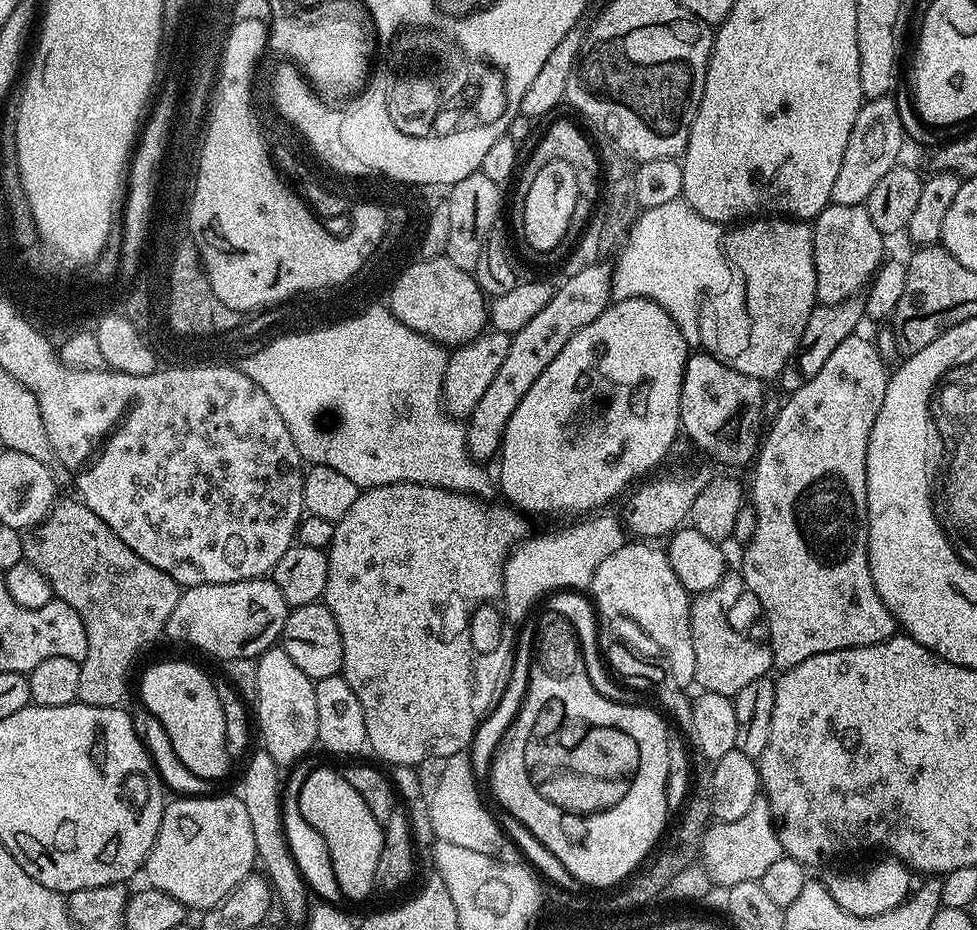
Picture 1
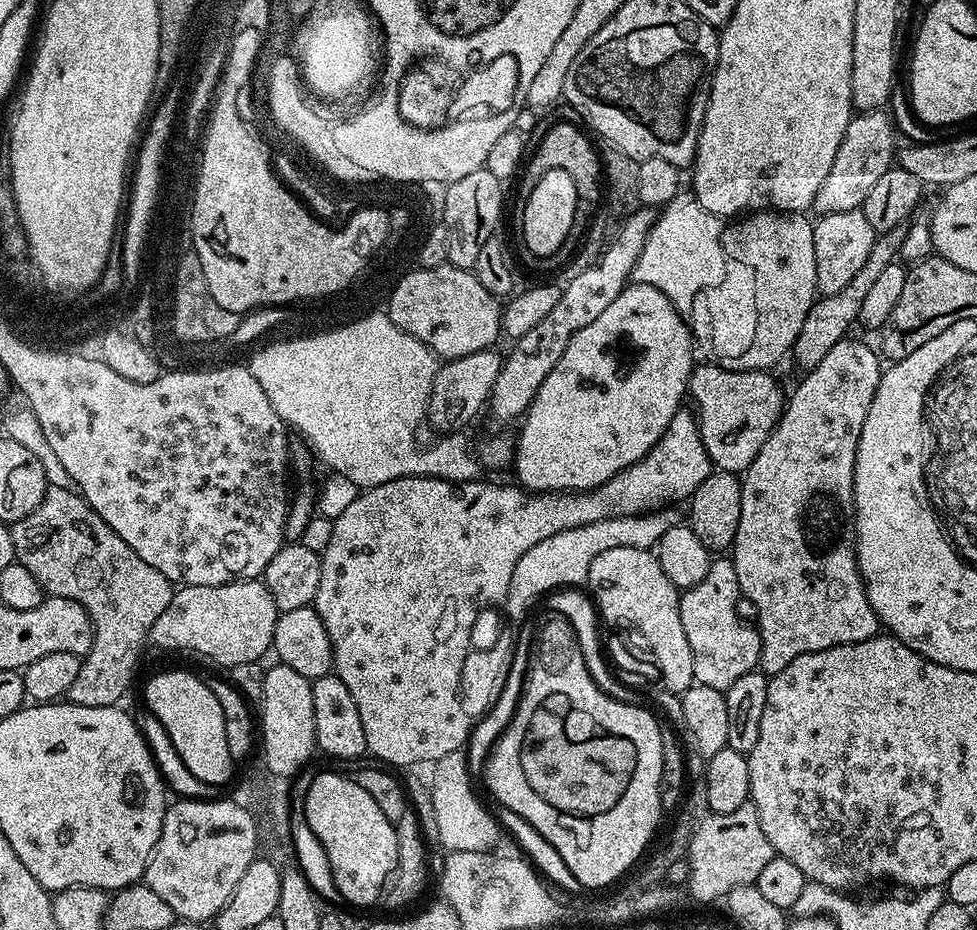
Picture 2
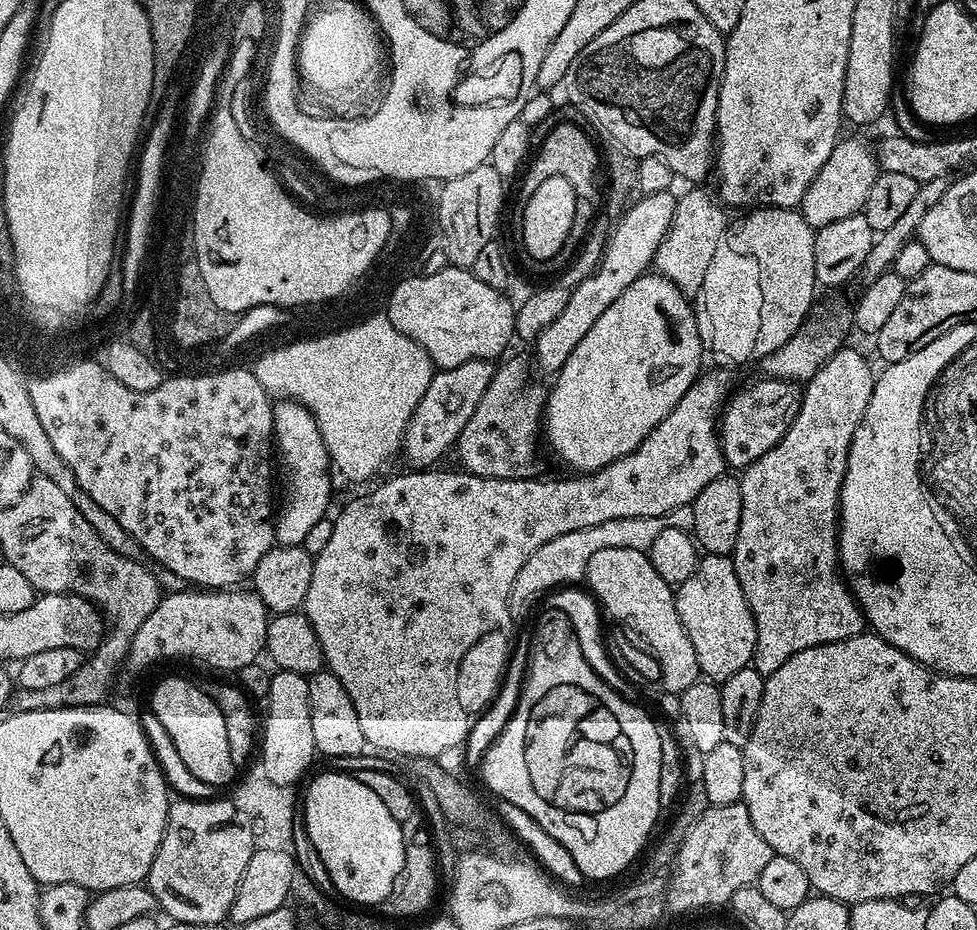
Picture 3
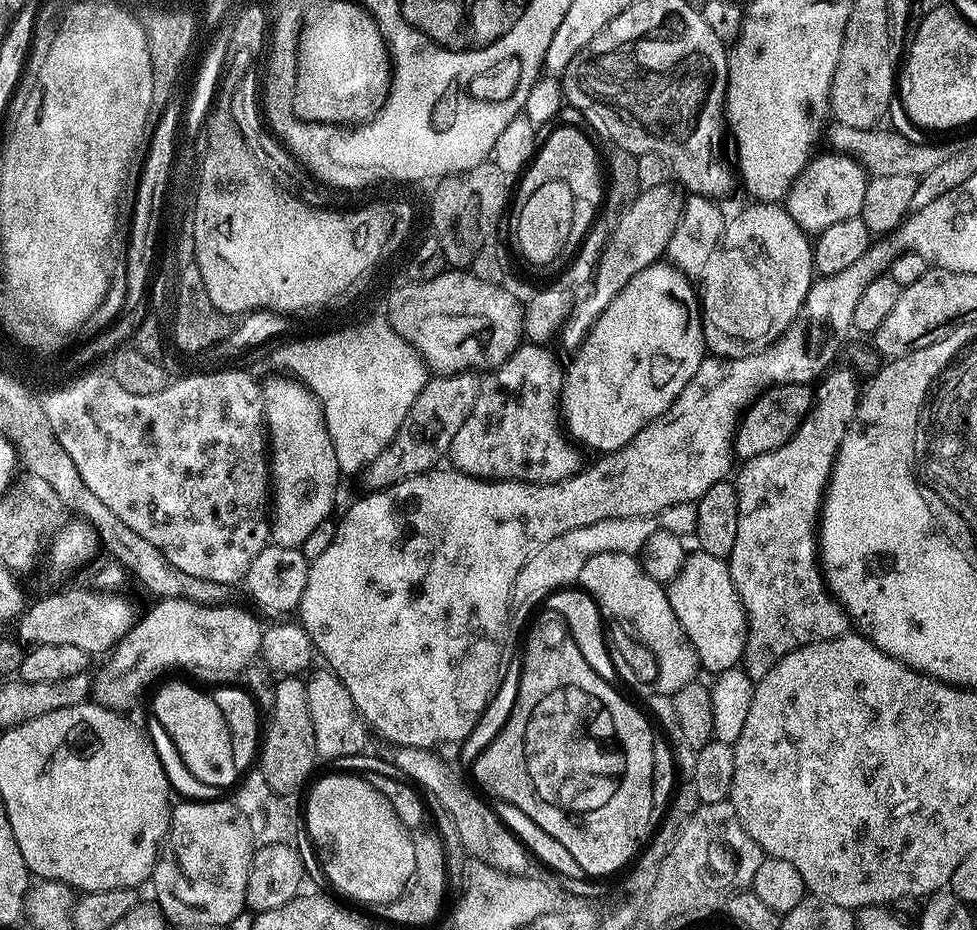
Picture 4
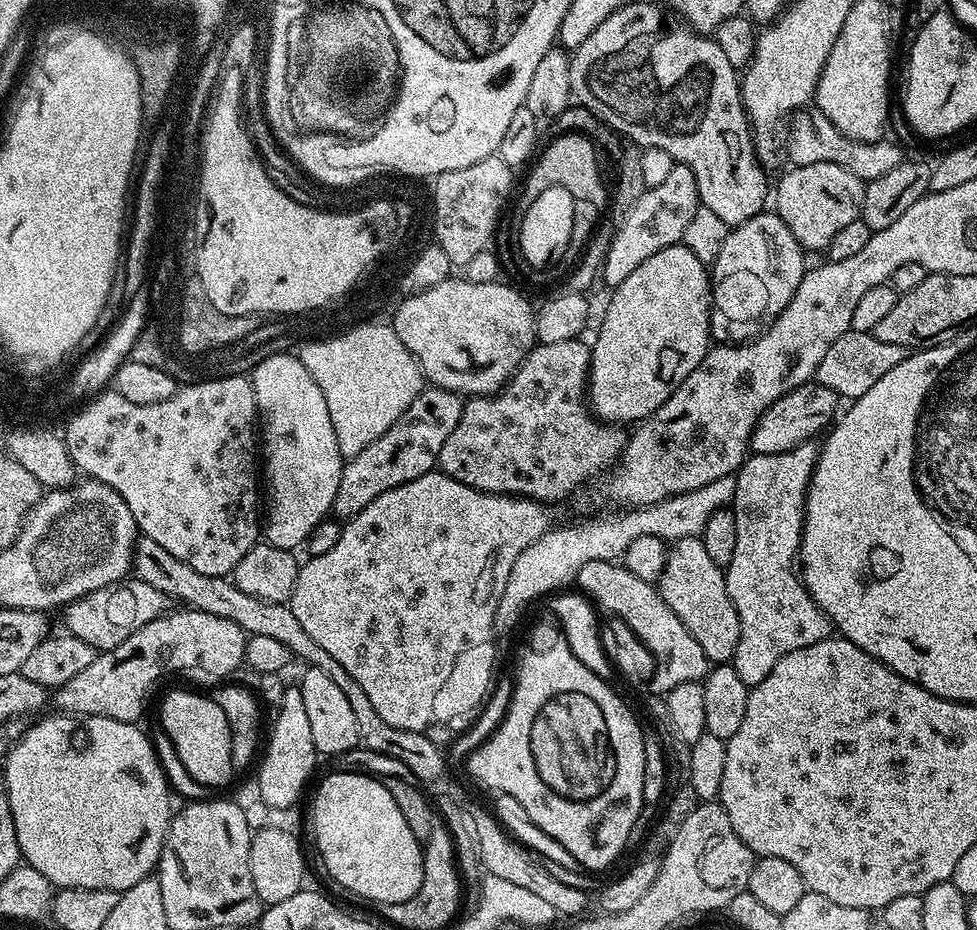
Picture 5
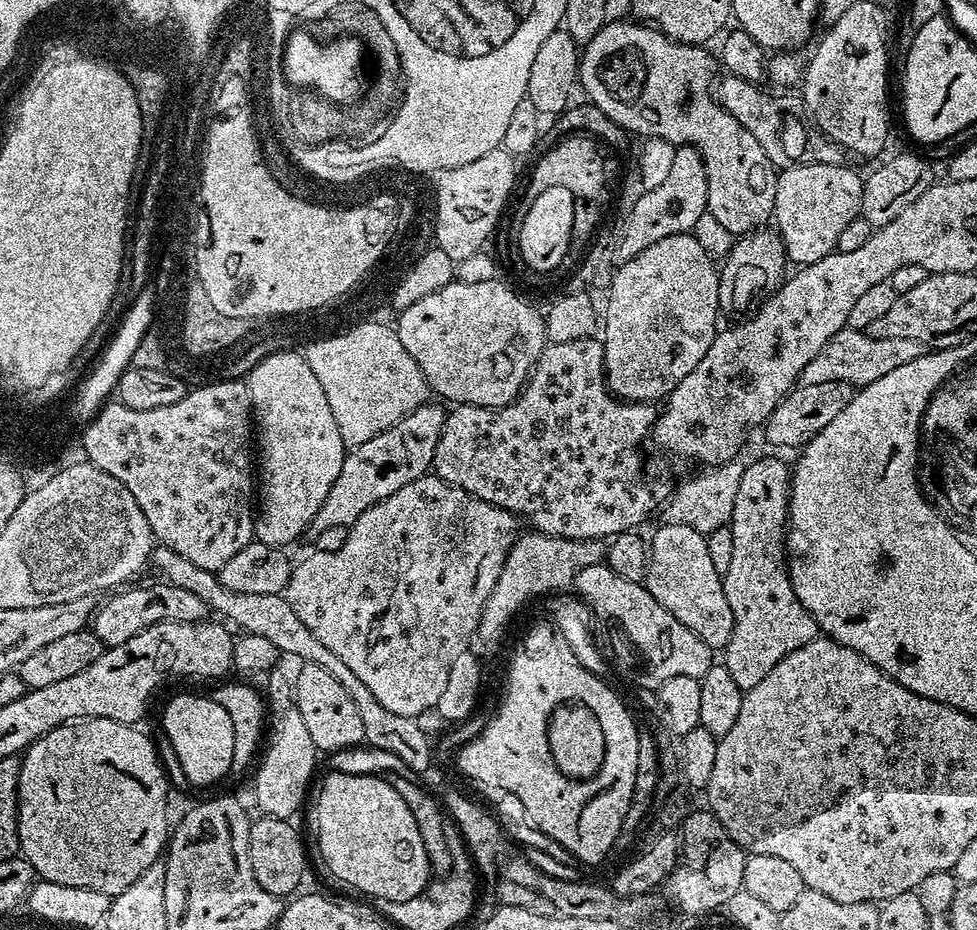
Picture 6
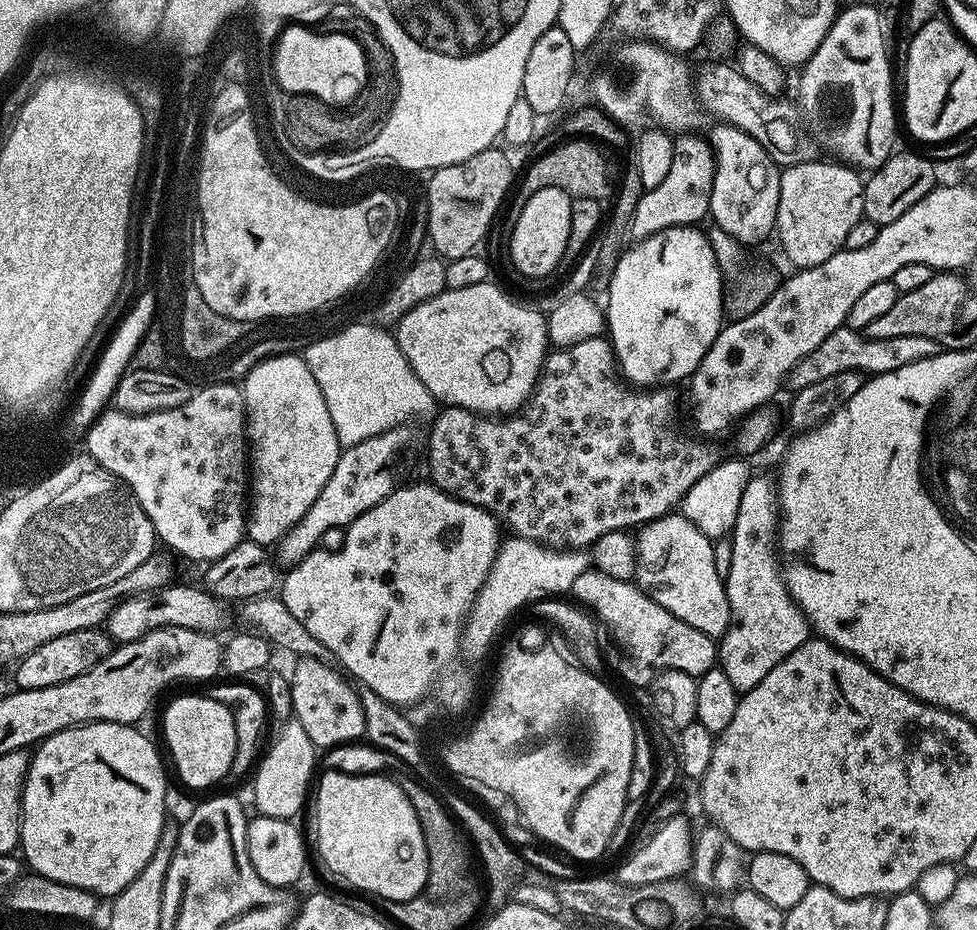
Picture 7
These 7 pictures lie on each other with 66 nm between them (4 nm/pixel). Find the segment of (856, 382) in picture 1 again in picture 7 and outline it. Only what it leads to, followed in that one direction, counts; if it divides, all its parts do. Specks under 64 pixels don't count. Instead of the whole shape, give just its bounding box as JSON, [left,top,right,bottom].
[718,474,810,692]

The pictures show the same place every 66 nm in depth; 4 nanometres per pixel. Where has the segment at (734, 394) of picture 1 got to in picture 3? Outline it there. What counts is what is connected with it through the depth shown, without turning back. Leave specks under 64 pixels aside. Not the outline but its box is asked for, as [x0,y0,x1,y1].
[718,378,801,470]

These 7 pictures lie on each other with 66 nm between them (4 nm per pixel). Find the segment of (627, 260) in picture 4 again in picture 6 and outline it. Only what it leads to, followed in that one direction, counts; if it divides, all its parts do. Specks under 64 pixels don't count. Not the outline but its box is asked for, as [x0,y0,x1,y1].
[614,145,708,261]

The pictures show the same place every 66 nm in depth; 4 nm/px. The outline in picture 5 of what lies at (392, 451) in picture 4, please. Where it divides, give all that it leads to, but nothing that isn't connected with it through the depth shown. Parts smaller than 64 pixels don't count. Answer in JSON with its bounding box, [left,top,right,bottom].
[332,386,465,518]

